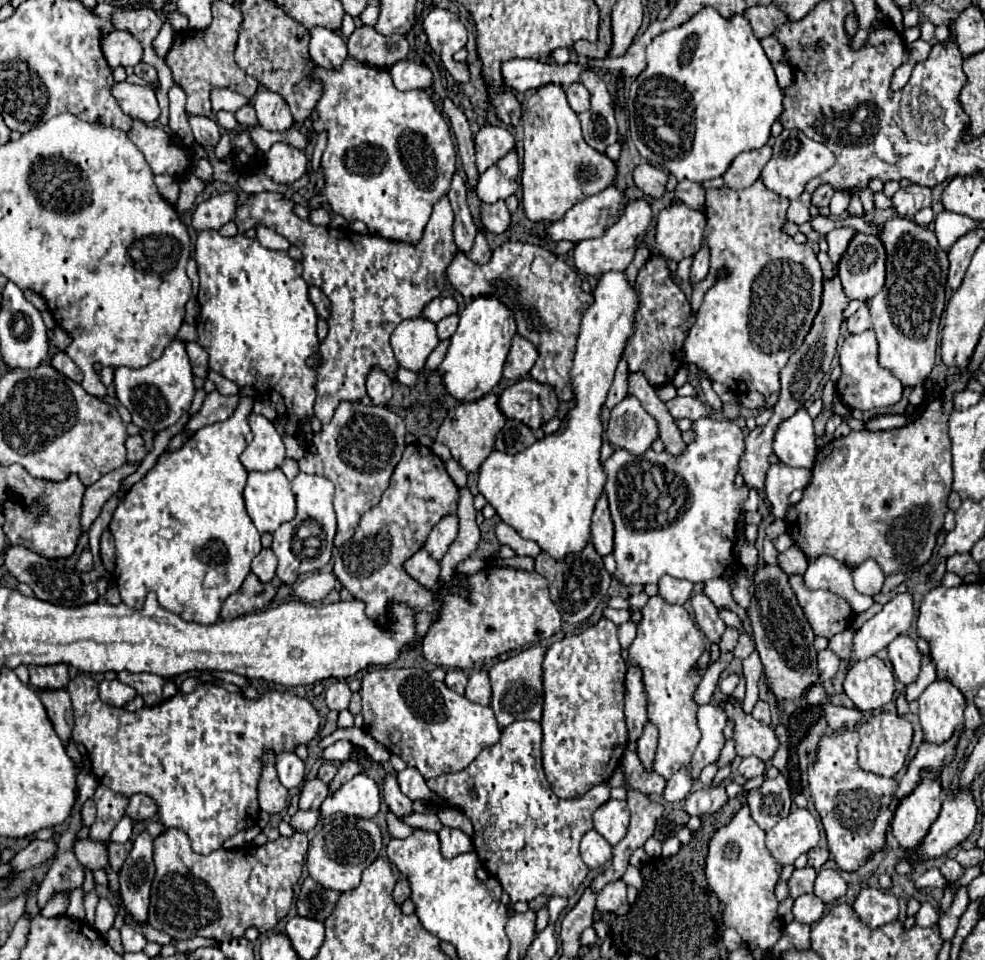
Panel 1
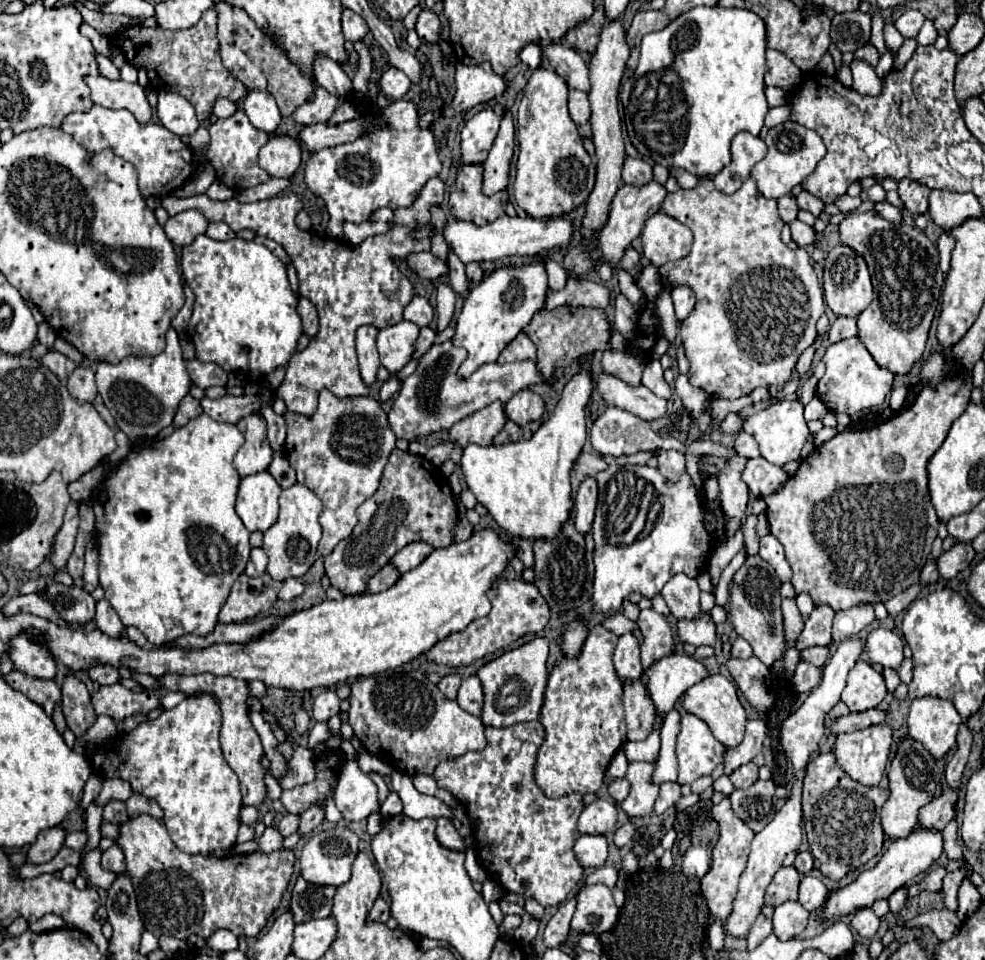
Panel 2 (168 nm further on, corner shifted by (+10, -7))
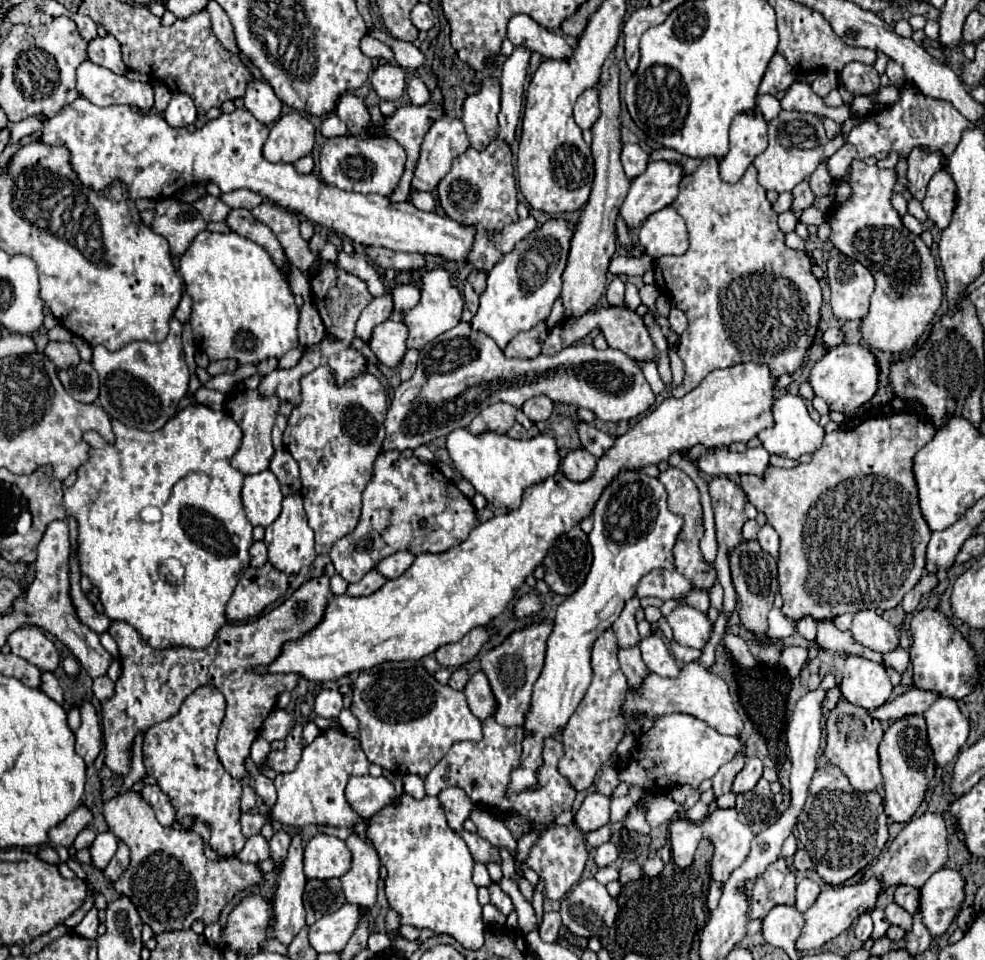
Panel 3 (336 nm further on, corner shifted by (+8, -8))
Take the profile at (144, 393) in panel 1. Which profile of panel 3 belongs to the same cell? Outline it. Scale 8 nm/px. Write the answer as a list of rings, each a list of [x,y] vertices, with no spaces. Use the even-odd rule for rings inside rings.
[[[172,318],[170,334],[164,342],[130,342],[122,350],[110,352],[104,346],[94,348],[92,366],[102,380],[100,388],[100,404],[102,408],[116,420],[122,420],[128,428],[138,428],[146,432],[156,432],[174,416],[178,402],[188,392],[190,370],[184,362],[184,350],[180,340],[182,324]]]

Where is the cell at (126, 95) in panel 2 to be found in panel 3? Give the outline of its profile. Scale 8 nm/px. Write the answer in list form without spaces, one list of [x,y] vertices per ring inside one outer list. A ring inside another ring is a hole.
[[[90,60],[82,62],[78,68],[76,90],[98,106],[124,104],[142,112],[150,112],[150,108],[154,106],[150,84],[132,82],[126,76],[118,76]]]

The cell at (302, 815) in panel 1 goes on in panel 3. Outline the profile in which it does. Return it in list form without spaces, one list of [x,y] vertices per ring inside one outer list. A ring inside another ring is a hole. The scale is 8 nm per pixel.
[[[256,834],[246,840],[246,846],[238,854],[238,858],[242,862],[264,862],[270,858],[270,842],[262,834]]]

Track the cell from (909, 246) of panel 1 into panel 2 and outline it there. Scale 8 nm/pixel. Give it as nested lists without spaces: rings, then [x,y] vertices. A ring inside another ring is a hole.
[[[876,211],[848,213],[840,223],[840,241],[864,257],[872,275],[874,301],[858,317],[860,341],[880,367],[888,367],[892,373],[908,373],[922,357],[944,283],[936,245],[924,231],[912,225],[894,225]]]

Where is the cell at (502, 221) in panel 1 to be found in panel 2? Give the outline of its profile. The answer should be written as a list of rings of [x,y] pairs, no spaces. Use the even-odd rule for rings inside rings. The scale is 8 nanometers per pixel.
[[[460,163],[456,181],[450,185],[450,213],[456,219],[486,225],[504,215],[508,191],[498,191],[492,197],[482,191],[482,163]]]

